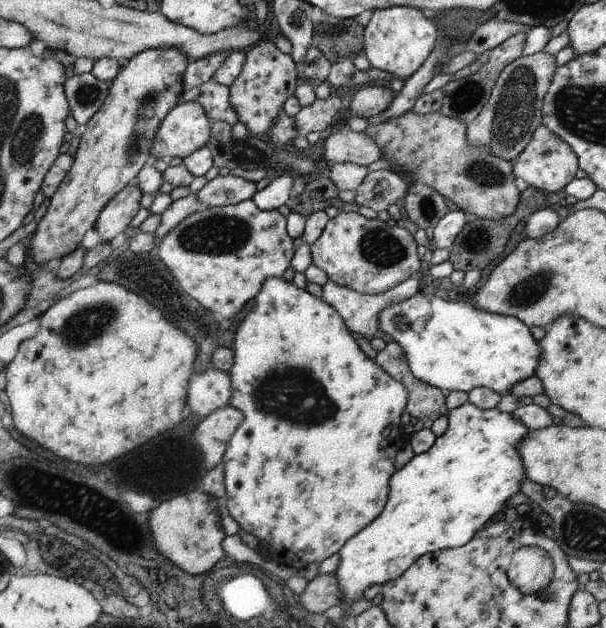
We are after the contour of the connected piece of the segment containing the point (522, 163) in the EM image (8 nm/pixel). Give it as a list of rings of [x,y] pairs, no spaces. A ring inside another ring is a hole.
[[[542,124],[534,131],[533,140],[523,150],[522,155],[514,162],[514,174],[521,178],[529,187],[537,188],[543,192],[555,193],[565,190],[576,178],[579,170],[577,154],[571,149],[565,139],[559,138],[549,127]]]

